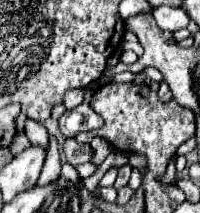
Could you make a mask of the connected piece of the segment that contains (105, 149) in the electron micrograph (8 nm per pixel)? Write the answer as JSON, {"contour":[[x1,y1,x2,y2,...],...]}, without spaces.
{"contour":[[95,137,95,139,91,141,91,147,93,147,93,151,95,151,95,157,93,157,91,161,97,163,97,165,101,165,103,159,111,153,111,145,109,145,103,137]]}

